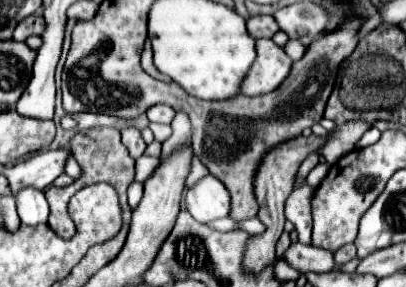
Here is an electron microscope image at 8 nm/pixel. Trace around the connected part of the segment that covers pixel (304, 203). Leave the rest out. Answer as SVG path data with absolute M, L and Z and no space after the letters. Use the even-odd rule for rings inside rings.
M295 180L293 192L285 204L285 218L295 224L295 230L299 234L299 242L303 242L303 244L311 244L311 228L313 228L311 196L313 194L315 194L315 188L311 188L307 184L307 180L303 180L299 184Z

